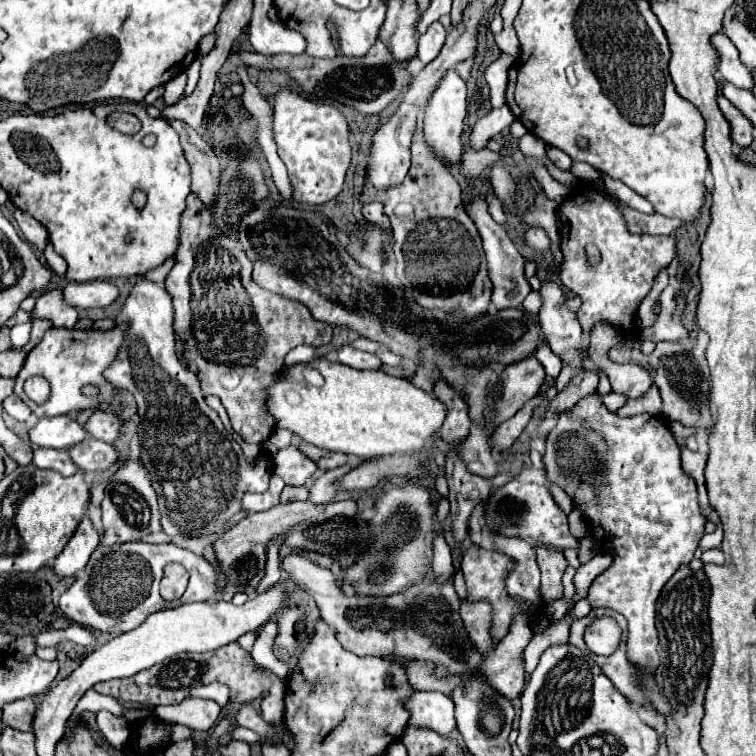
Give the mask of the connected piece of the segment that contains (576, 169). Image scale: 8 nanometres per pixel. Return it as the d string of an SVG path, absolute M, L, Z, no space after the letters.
M575 161L571 165L571 173L577 177L577 179L585 179L585 181L595 181L601 173L597 169L593 169L589 163L579 163Z

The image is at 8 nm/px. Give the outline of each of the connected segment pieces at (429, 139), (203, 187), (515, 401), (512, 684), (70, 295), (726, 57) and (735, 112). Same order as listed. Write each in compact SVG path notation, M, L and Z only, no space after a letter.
M451 69L431 95L427 107L425 107L425 127L423 127L423 137L429 149L449 167L457 167L461 163L461 153L463 153L463 143L461 143L461 133L463 133L463 119L467 113L467 89L463 79Z
M177 119L171 121L171 125L179 133L185 157L191 165L191 191L197 193L207 207L213 207L213 199L219 193L219 179L223 173L221 161L217 159L213 149L201 139L201 135L187 123Z
M535 357L507 365L501 371L501 399L493 399L493 411L497 411L497 421L503 423L513 413L517 413L529 399L533 399L539 393L543 379L545 369Z
M517 617L509 635L495 647L491 657L485 659L481 665L481 673L489 677L489 683L513 701L525 685L525 671L523 671L523 649L531 641L533 633L529 631L523 617Z
M93 281L93 283L69 283L65 289L65 301L73 307L107 307L111 305L119 289L107 281Z
M717 33L713 37L713 45L719 53L719 75L723 79L727 79L729 83L741 87L741 89L753 89L753 73L751 69L747 69L741 59L739 59L739 51L737 47L727 39L727 35L723 33Z
M719 95L717 101L719 101L719 107L721 107L723 115L731 123L731 139L733 139L733 143L739 145L739 147L749 147L751 141L753 141L753 137L751 137L753 125L749 123L749 119L733 103L729 103L729 99L725 99L723 95Z

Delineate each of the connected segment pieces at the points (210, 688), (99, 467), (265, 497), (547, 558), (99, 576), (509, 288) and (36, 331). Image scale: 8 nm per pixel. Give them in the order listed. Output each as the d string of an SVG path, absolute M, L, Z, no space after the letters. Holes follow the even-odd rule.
M211 683L211 685L203 685L191 691L191 697L203 697L203 699L213 699L217 701L221 707L225 707L229 703L229 689L221 683Z
M91 435L85 441L71 447L69 453L71 453L71 459L83 471L105 471L119 459L119 453L113 445L105 441L97 441Z
M273 475L273 489L265 493L245 493L243 497L243 509L245 511L265 511L279 503L279 495L283 491L285 483L279 475Z
M537 545L537 563L541 569L541 595L547 603L561 599L563 595L563 585L561 585L561 575L565 573L567 561L561 551Z
M129 541L129 543L111 545L111 547L97 547L85 571L61 595L59 609L79 625L91 627L99 633L119 635L119 633L131 631L141 621L145 621L147 615L155 611L173 609L193 601L207 601L211 597L229 601L231 593L223 591L223 587L217 585L217 569L211 567L201 555L195 555L173 543L155 545L145 541ZM167 563L181 563L189 573L187 591L173 601L163 601L159 595L159 581L163 575L163 567Z
M471 189L471 203L467 207L467 213L469 217L475 221L479 233L481 233L481 239L483 239L483 249L485 249L485 255L487 255L487 263L489 263L489 277L491 277L491 283L493 283L493 295L491 295L491 301L497 309L507 309L507 307L521 307L521 301L523 297L527 297L527 293L531 291L531 285L527 283L525 279L525 273L523 273L523 263L525 259L519 255L519 251L515 249L515 245L511 243L509 235L505 233L505 229L501 225L497 225L493 221L493 217L489 215L487 211L487 203L483 199L479 199L479 191L477 189Z
M35 319L35 321L33 321L33 331L31 331L31 341L29 341L29 345L23 347L23 349L25 349L25 351L31 351L31 349L41 341L43 333L45 333L49 327L51 327L51 323L47 323L45 319Z

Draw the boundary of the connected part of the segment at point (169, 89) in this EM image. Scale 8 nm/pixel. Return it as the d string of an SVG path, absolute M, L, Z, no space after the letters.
M181 73L179 77L175 77L173 81L169 81L169 83L165 85L163 99L165 99L165 103L167 103L167 105L173 105L173 103L177 103L177 101L181 99L183 89L185 89L185 83L187 83L187 75L185 75L185 73Z

